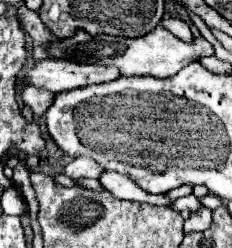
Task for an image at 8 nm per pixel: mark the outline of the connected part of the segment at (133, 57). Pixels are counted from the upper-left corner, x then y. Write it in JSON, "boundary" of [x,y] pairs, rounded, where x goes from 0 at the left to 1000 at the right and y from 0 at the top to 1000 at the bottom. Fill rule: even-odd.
{"boundary":[[[681,97],[655,129],[603,153],[509,153],[509,145],[379,145],[362,121],[328,121],[310,145],[241,161],[224,177],[190,177],[207,234],[267,234],[267,242],[336,242],[345,258],[466,258],[500,266],[526,306],[664,306],[664,315],[724,315],[776,290],[819,250],[914,226],[922,194],[879,153],[836,153],[828,177],[784,169],[741,129],[724,129],[698,97]]]}

